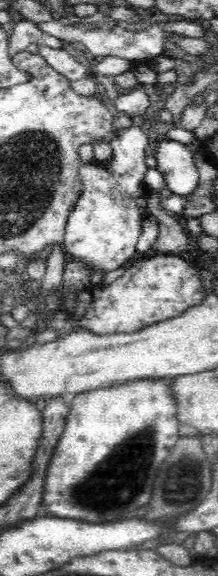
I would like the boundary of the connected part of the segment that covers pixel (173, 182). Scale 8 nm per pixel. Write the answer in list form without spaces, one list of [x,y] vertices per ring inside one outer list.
[[[168,140],[157,143],[155,149],[156,168],[165,177],[165,186],[173,194],[189,196],[199,182],[199,171],[193,159],[194,153],[189,151],[189,146]]]

